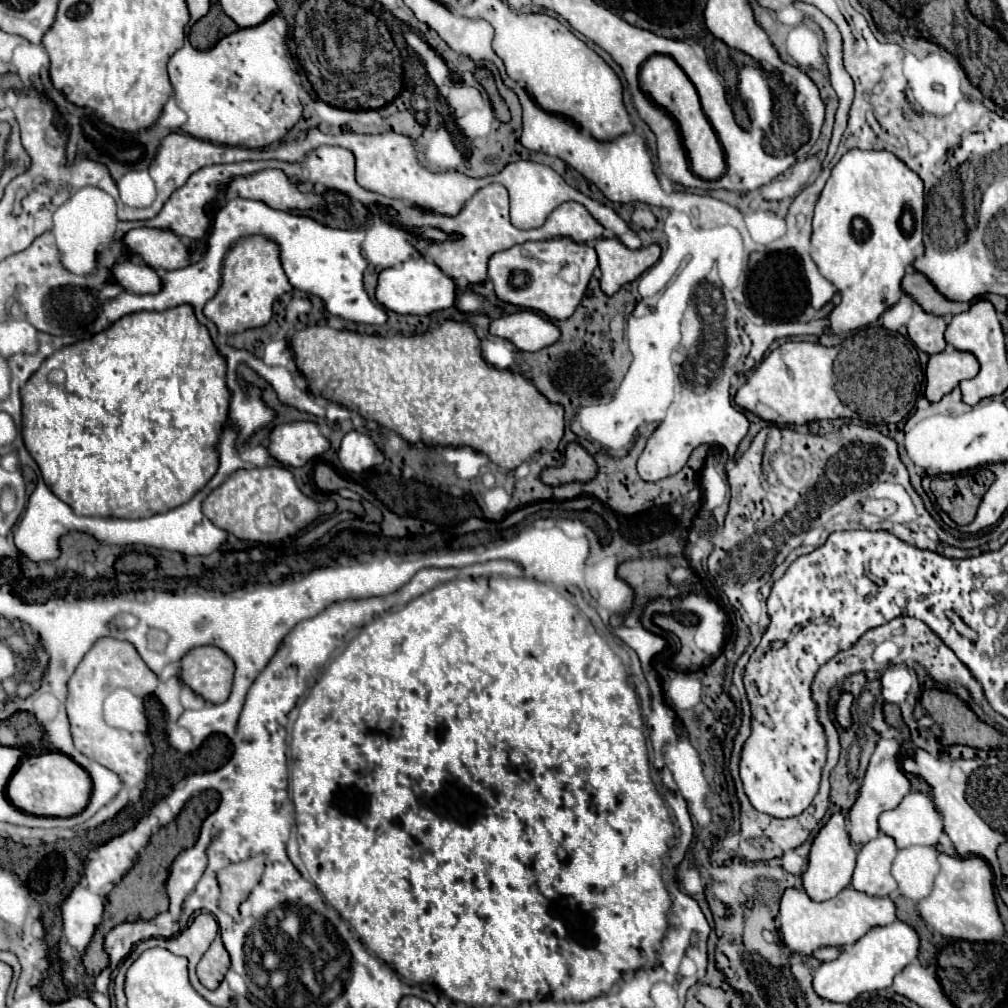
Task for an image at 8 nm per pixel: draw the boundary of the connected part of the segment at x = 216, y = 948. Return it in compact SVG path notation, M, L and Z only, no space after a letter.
M217 935L215 941L211 943L209 951L203 955L203 959L197 965L197 977L207 989L217 989L219 983L225 979L225 973L231 969L231 957Z

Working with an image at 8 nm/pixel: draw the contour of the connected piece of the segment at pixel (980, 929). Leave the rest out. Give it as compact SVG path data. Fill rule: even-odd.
M939 853L941 871L935 877L935 885L929 897L917 903L919 915L923 921L951 939L965 941L995 941L1005 937L1005 927L997 911L995 893L993 893L993 873L983 857L953 857Z

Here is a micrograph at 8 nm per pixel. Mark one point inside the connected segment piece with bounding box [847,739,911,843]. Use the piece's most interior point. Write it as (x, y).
(885, 784)

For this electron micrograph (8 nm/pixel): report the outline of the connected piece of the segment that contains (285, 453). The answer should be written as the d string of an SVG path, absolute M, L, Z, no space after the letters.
M313 421L277 425L269 435L269 453L287 467L303 467L311 459L329 451L329 439L321 435Z

